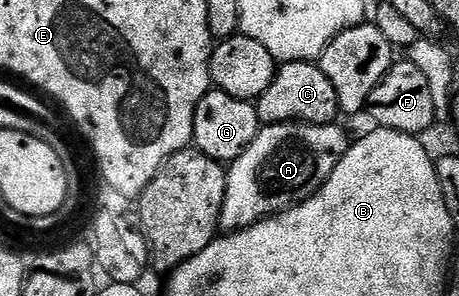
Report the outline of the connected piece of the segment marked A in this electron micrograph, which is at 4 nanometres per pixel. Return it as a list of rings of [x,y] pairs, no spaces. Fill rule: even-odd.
[[[305,121],[263,126],[254,143],[250,143],[250,147],[246,147],[246,151],[227,166],[221,230],[245,229],[313,197],[328,182],[334,167],[338,167],[342,155],[346,155],[348,150],[350,137],[338,126],[336,123],[308,125]]]

